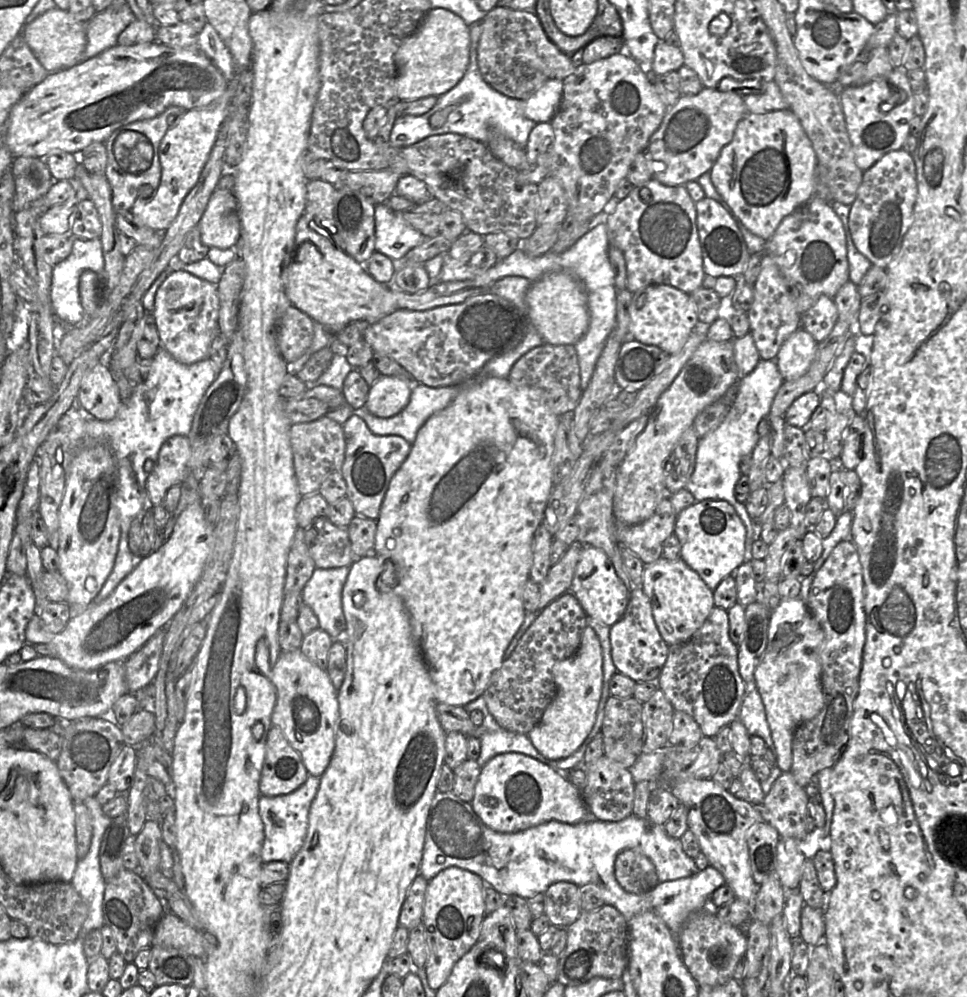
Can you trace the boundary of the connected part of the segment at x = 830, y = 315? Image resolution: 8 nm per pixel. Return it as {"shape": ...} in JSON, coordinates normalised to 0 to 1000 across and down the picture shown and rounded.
{"shape":[[[851,296],[829,316],[828,328],[847,344],[858,335],[867,320],[862,299]]]}

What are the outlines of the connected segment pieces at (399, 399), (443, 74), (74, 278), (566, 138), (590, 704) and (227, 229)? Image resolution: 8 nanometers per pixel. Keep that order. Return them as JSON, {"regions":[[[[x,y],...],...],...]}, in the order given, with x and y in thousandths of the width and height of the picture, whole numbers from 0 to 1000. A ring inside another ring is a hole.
{"regions":[[[[394,376],[382,391],[378,410],[393,419],[414,414],[424,402],[426,386],[423,381]]],[[[446,9],[433,27],[416,41],[407,55],[411,71],[408,99],[427,100],[460,94],[478,79],[485,58],[485,26],[462,9]]],[[[77,239],[73,255],[55,267],[52,290],[53,307],[58,321],[67,327],[83,326],[90,320],[82,296],[82,280],[88,271],[94,271],[105,278],[108,259],[105,245],[102,239],[95,241]]],[[[646,51],[596,66],[593,73],[582,80],[581,98],[569,121],[573,132],[569,148],[569,176],[581,186],[586,199],[587,213],[599,214],[598,222],[623,222],[628,203],[636,195],[640,184],[648,180],[650,168],[658,155],[668,150],[673,135],[683,126],[691,108],[678,93],[665,67]]],[[[610,628],[604,631],[596,655],[572,669],[576,696],[558,724],[545,736],[555,753],[568,762],[592,757],[609,737],[615,723],[624,686],[624,656],[619,640]]],[[[224,189],[205,224],[208,241],[216,249],[244,249],[249,227],[241,192]]]]}

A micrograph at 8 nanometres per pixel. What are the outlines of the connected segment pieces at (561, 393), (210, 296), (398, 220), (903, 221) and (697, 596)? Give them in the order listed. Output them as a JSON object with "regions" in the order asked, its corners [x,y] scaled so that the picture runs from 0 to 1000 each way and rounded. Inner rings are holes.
{"regions":[[[[562,345],[553,348],[531,366],[524,379],[534,387],[560,391],[566,407],[577,419],[584,413],[596,410],[602,397],[598,357],[594,346]]],[[[181,263],[179,271],[161,293],[157,312],[166,347],[192,366],[216,358],[218,344],[228,333],[226,310],[224,286],[189,272]]],[[[389,205],[387,212],[388,252],[407,263],[412,264],[423,251],[443,240],[417,219],[417,212],[407,212],[399,205]]],[[[934,149],[918,152],[892,173],[877,223],[883,246],[902,266],[916,269],[930,253],[945,218],[948,197],[945,159]]],[[[687,559],[667,567],[664,591],[672,602],[678,628],[686,642],[692,648],[713,642],[728,626],[738,607],[737,593],[728,585],[725,579],[705,562],[692,563]]]]}

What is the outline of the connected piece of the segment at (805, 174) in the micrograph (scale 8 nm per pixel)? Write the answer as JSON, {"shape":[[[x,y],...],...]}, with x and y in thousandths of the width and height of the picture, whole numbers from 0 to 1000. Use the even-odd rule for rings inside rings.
{"shape":[[[817,110],[774,113],[733,172],[735,182],[756,213],[779,235],[794,241],[808,222],[842,198],[846,164],[840,143]]]}

